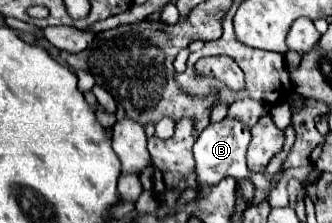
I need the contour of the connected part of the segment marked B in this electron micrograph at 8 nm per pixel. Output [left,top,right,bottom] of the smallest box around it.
[194,116,270,199]

